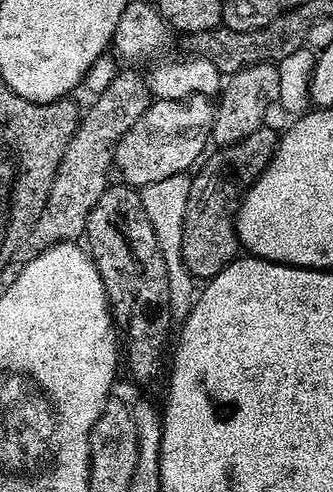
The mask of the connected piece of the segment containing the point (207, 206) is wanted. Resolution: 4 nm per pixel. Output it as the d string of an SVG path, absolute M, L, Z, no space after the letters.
M269 128L251 131L251 135L247 135L247 139L239 139L239 143L220 146L213 151L217 153L210 152L200 168L192 174L186 214L183 216L182 259L194 279L219 275L223 267L236 261L239 256L237 209L241 206L241 198L255 178L265 170L265 164L273 158L277 149L278 130Z

